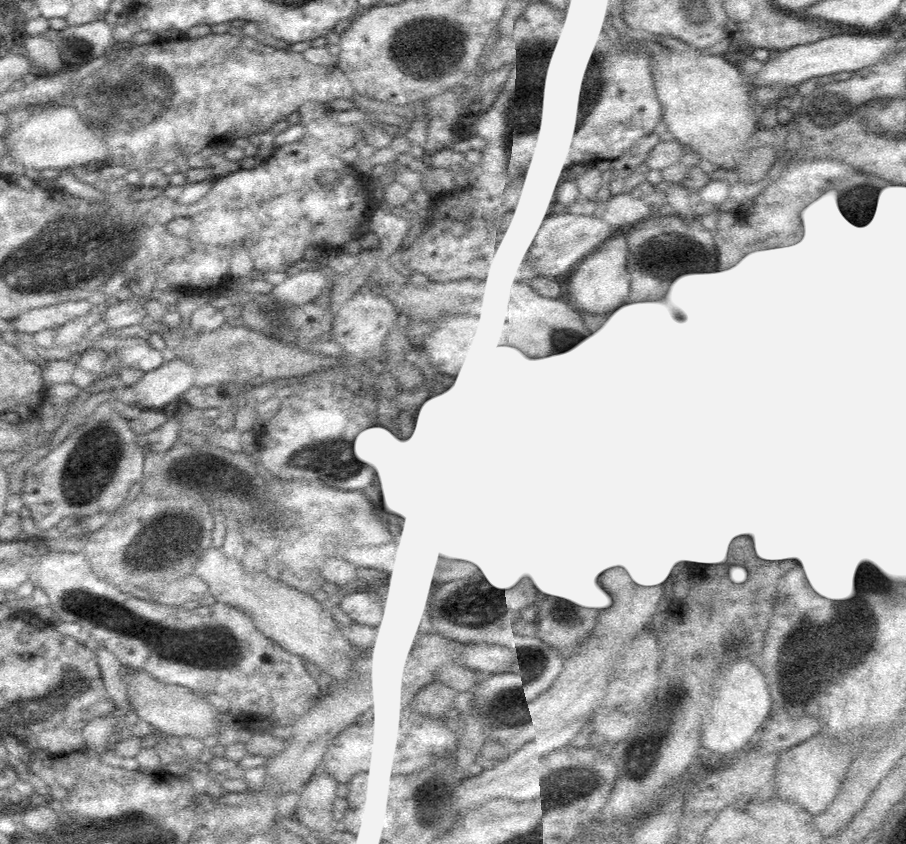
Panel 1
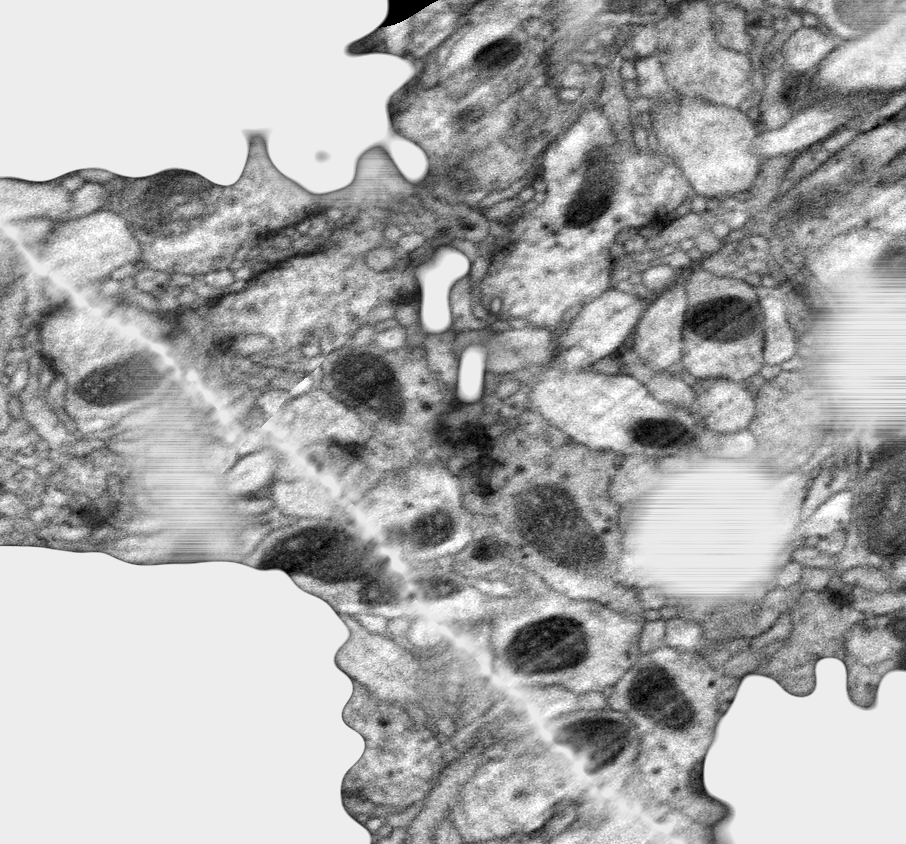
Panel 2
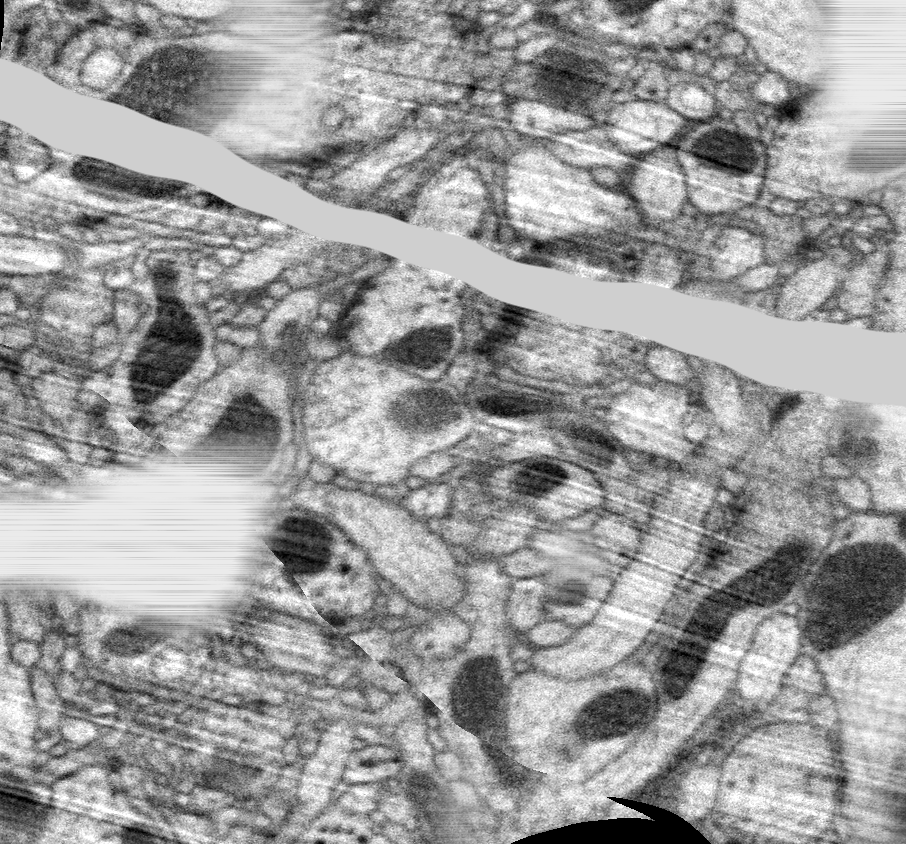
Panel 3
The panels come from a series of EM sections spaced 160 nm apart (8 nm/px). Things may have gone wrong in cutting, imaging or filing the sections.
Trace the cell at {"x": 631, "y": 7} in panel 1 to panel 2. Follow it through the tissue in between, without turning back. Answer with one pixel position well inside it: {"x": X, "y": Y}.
{"x": 695, "y": 64}

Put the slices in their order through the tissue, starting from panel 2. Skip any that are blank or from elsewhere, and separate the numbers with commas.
2, 1, 3

